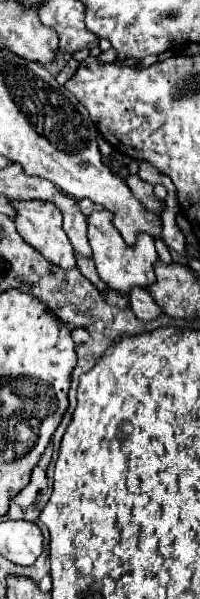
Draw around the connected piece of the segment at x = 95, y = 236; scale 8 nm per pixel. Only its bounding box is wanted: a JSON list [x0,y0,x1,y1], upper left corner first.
[88,211,158,295]

